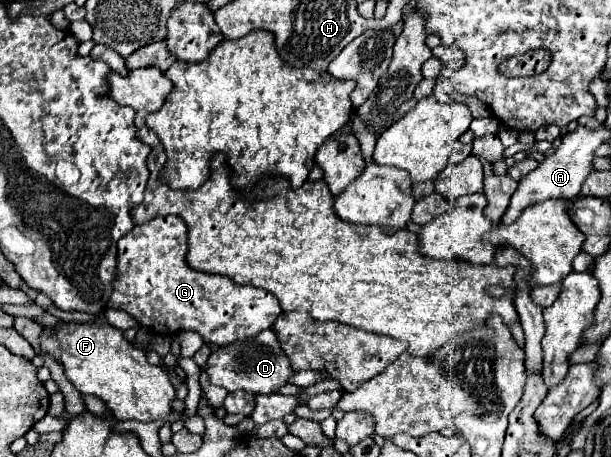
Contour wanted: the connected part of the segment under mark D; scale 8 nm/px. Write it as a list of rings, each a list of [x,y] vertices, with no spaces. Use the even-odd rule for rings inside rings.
[[[264,330],[262,334],[258,334],[258,338],[252,338],[250,342],[234,342],[226,348],[214,350],[208,358],[206,372],[212,384],[226,388],[228,392],[246,390],[252,394],[274,394],[294,374],[294,370],[290,368],[290,360],[278,348],[278,338],[272,330]]]

